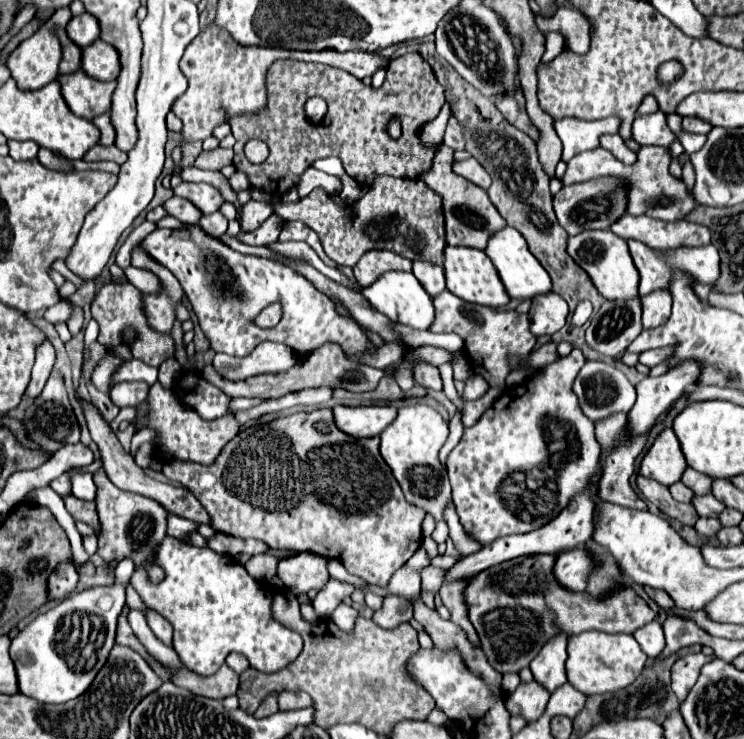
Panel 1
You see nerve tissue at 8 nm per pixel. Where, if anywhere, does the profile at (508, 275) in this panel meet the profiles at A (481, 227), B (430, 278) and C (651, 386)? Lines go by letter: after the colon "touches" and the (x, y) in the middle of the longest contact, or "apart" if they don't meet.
A: touches (492, 235)
B: apart
C: apart

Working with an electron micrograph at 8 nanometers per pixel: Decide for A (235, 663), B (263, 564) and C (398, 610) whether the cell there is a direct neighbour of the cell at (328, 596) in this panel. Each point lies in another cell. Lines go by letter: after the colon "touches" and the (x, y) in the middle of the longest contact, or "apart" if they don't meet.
A: apart
B: apart
C: apart

